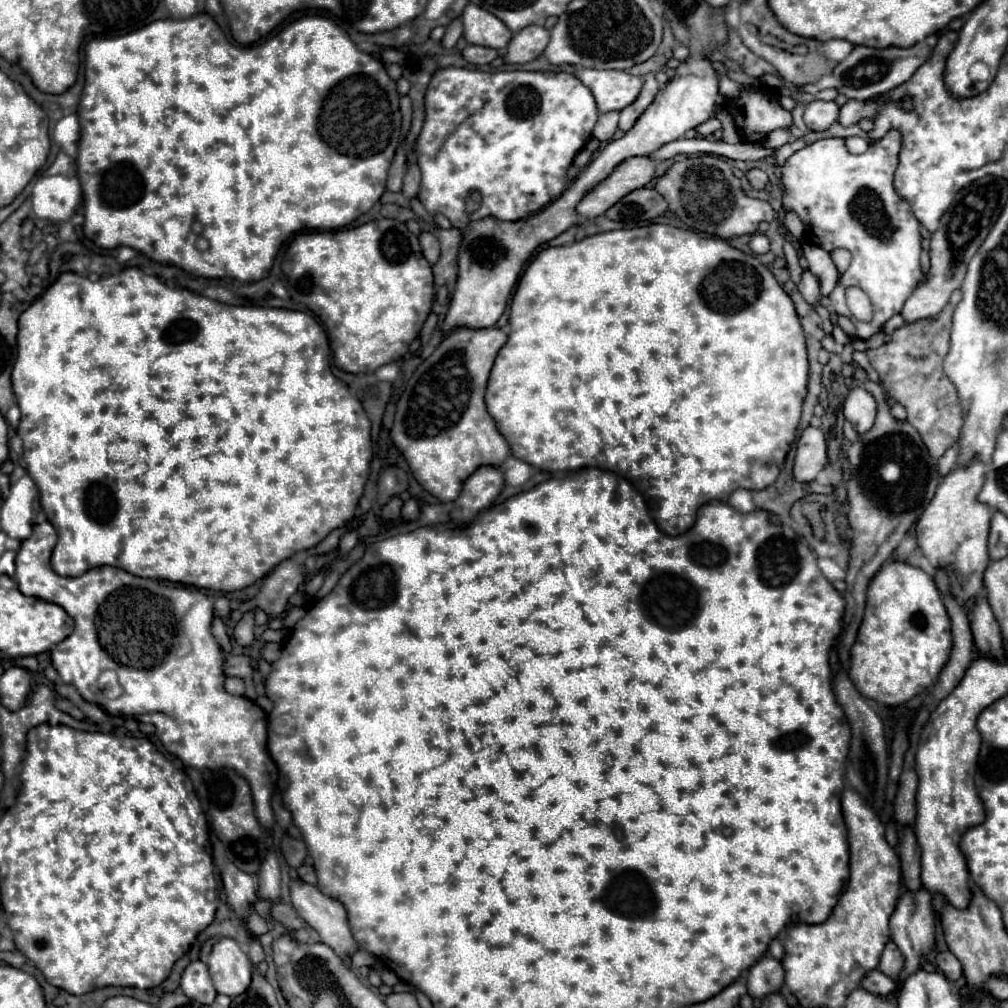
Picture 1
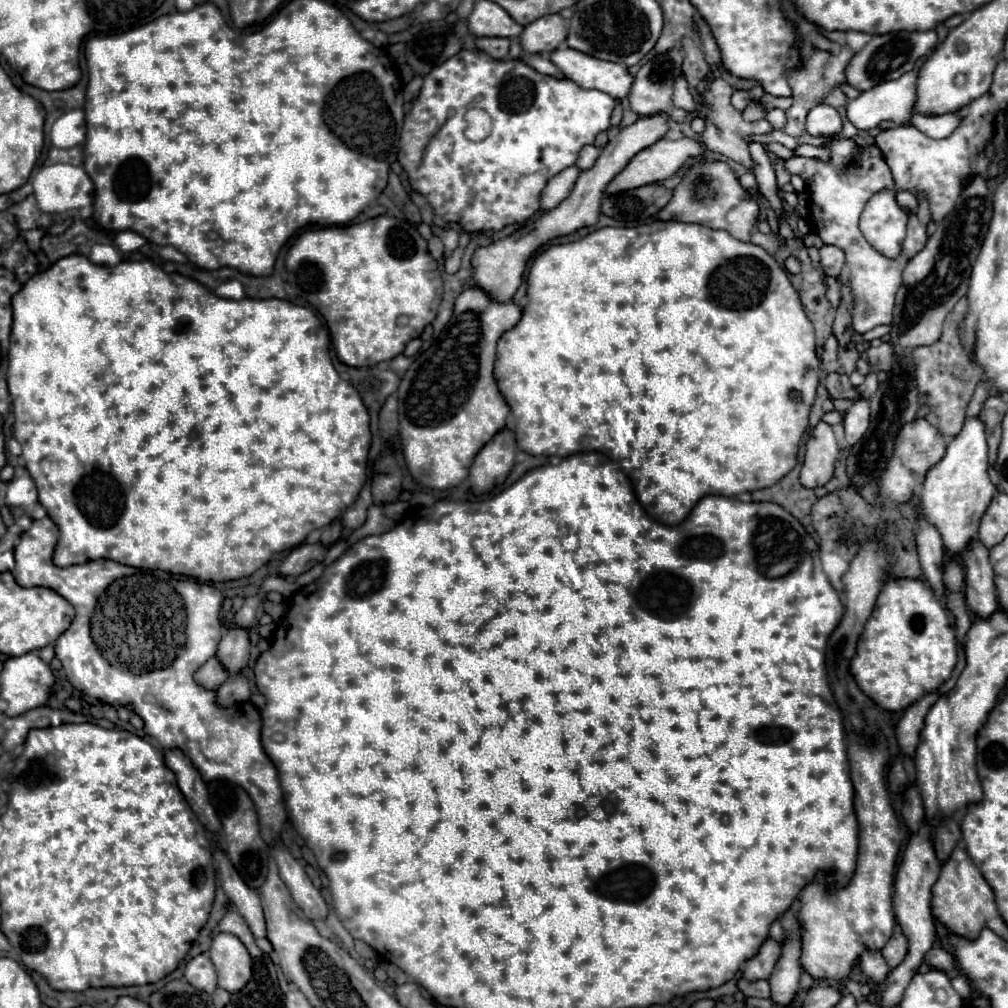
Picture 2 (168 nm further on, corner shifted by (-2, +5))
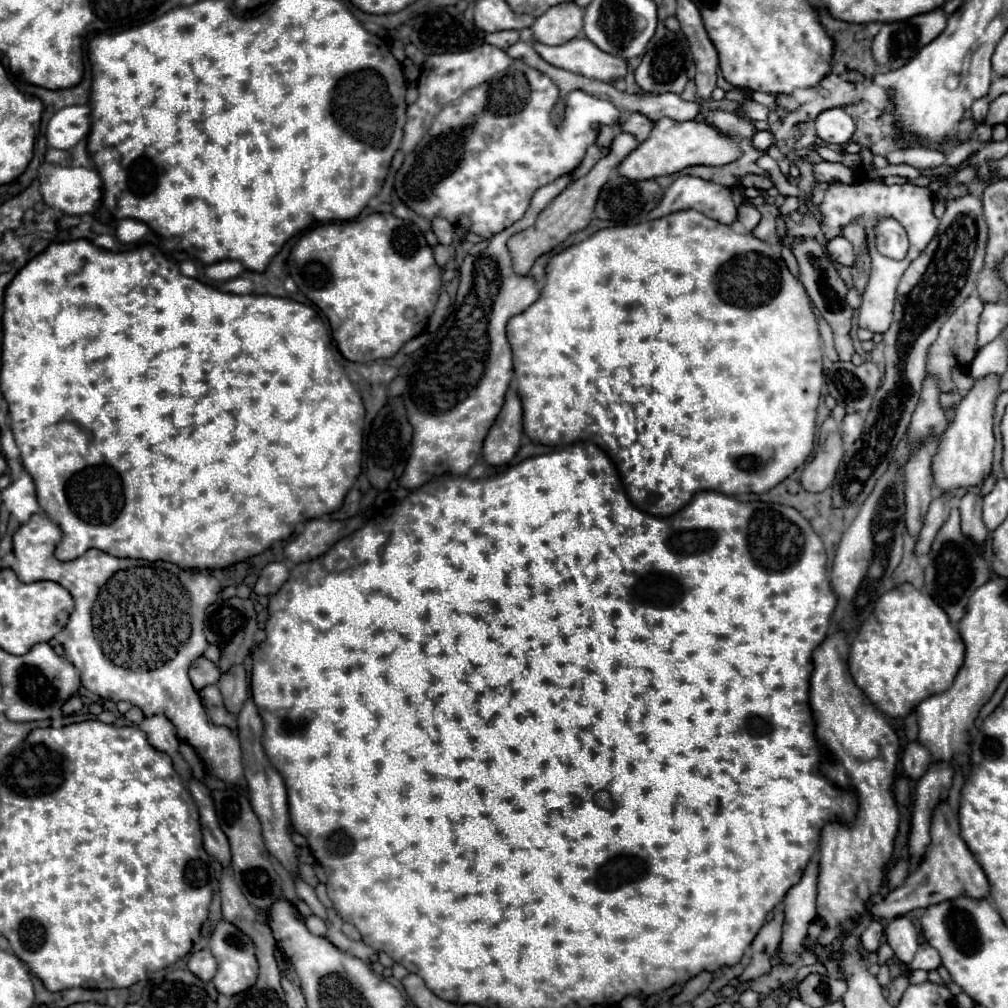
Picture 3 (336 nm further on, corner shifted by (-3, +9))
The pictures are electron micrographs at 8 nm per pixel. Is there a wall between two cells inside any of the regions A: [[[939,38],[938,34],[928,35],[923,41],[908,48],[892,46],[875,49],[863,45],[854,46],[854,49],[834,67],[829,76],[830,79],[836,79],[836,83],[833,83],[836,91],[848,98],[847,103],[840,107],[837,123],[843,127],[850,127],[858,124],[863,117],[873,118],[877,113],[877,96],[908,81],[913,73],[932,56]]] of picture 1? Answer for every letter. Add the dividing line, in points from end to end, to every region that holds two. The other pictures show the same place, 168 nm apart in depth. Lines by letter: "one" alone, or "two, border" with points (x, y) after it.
A: two, border (875, 99), (863, 101), (848, 100)

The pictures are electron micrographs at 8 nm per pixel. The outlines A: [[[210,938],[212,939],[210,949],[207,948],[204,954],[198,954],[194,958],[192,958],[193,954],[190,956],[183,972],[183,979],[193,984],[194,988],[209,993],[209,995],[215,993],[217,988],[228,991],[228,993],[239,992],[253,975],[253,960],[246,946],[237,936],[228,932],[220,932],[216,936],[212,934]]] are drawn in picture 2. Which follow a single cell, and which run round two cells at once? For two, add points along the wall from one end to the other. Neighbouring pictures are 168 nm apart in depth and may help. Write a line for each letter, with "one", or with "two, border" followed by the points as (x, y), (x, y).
A: two, border (207, 951), (208, 957), (214, 966), (216, 985), (218, 987)

